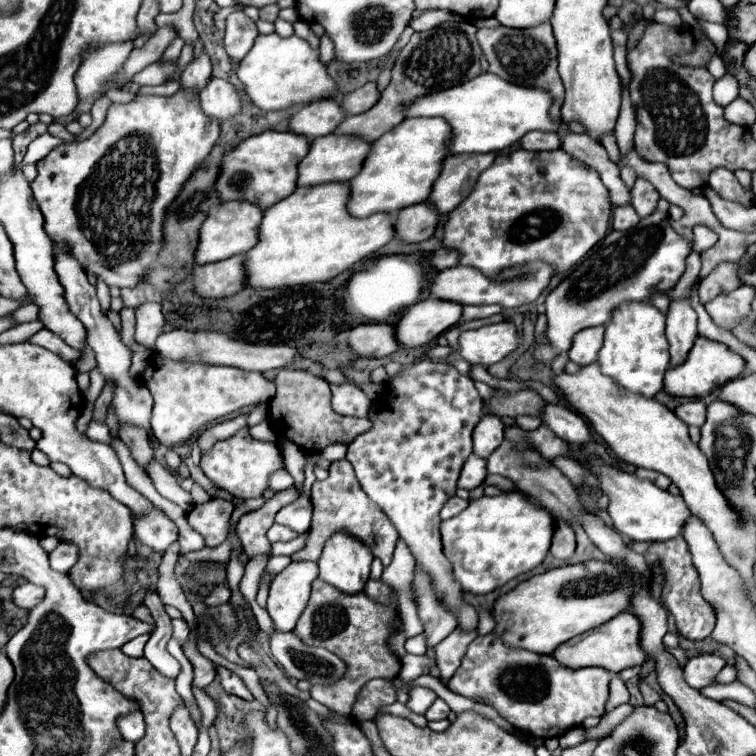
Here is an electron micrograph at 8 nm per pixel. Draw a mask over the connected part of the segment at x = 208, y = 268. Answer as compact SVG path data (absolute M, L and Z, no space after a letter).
M244 254L192 268L194 292L202 298L226 298L244 288Z

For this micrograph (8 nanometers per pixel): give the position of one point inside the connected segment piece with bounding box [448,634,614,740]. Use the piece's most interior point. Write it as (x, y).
(534, 693)

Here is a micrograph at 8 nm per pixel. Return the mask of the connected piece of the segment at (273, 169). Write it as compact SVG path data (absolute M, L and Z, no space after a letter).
M262 132L238 142L222 158L220 176L216 178L216 194L220 202L254 202L260 210L270 208L296 188L296 164L308 154L310 140L292 132Z

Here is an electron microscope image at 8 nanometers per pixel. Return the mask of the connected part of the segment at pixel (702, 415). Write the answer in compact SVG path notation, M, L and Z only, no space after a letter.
M688 400L680 404L674 414L684 420L688 426L702 426L706 420L706 402L704 400Z

